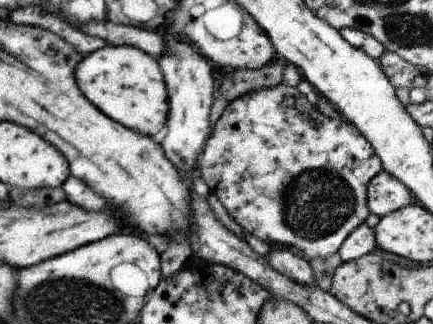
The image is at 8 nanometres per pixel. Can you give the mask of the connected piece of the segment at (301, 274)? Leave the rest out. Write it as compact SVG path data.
M272 247L266 257L269 263L281 273L284 273L294 282L303 285L314 285L314 272L311 264L308 264L298 252L294 254L292 248Z

